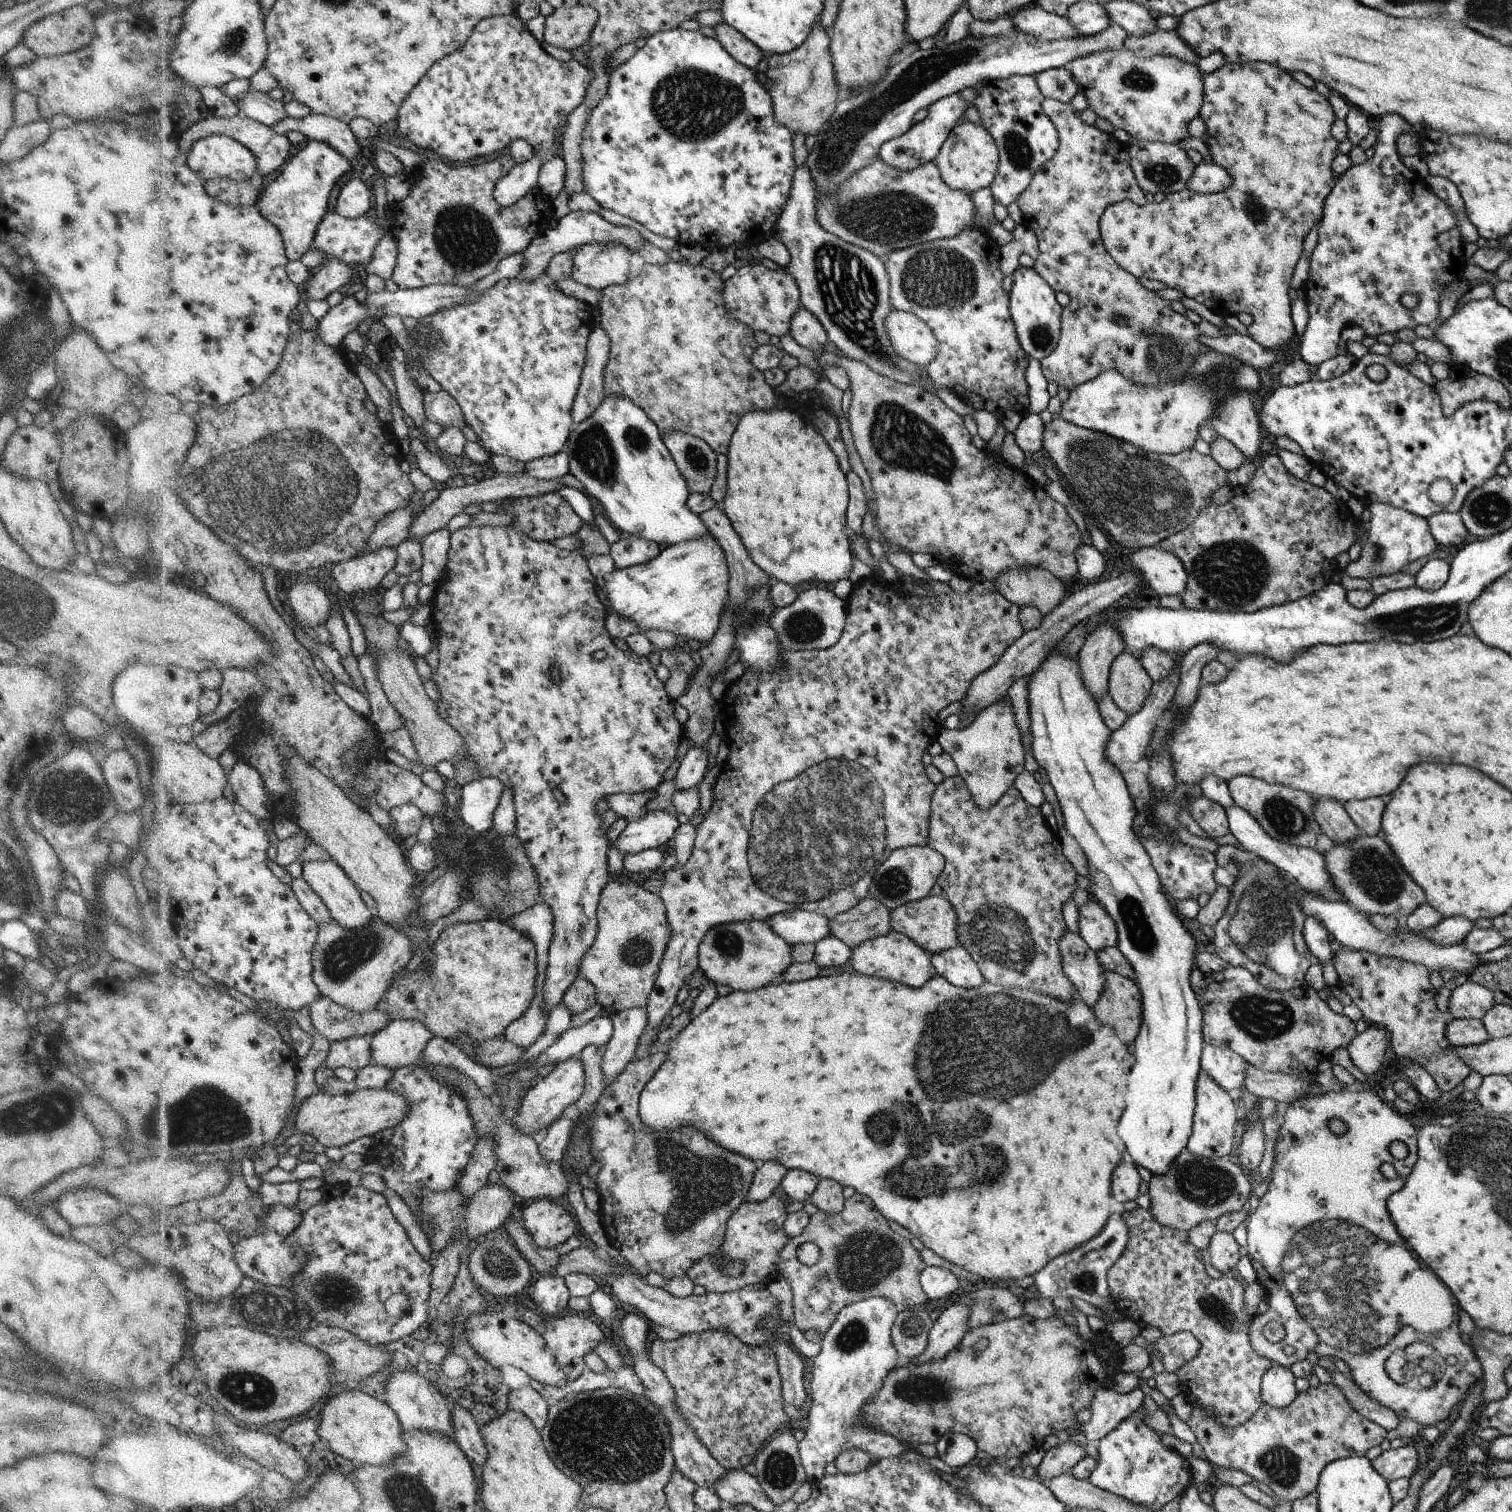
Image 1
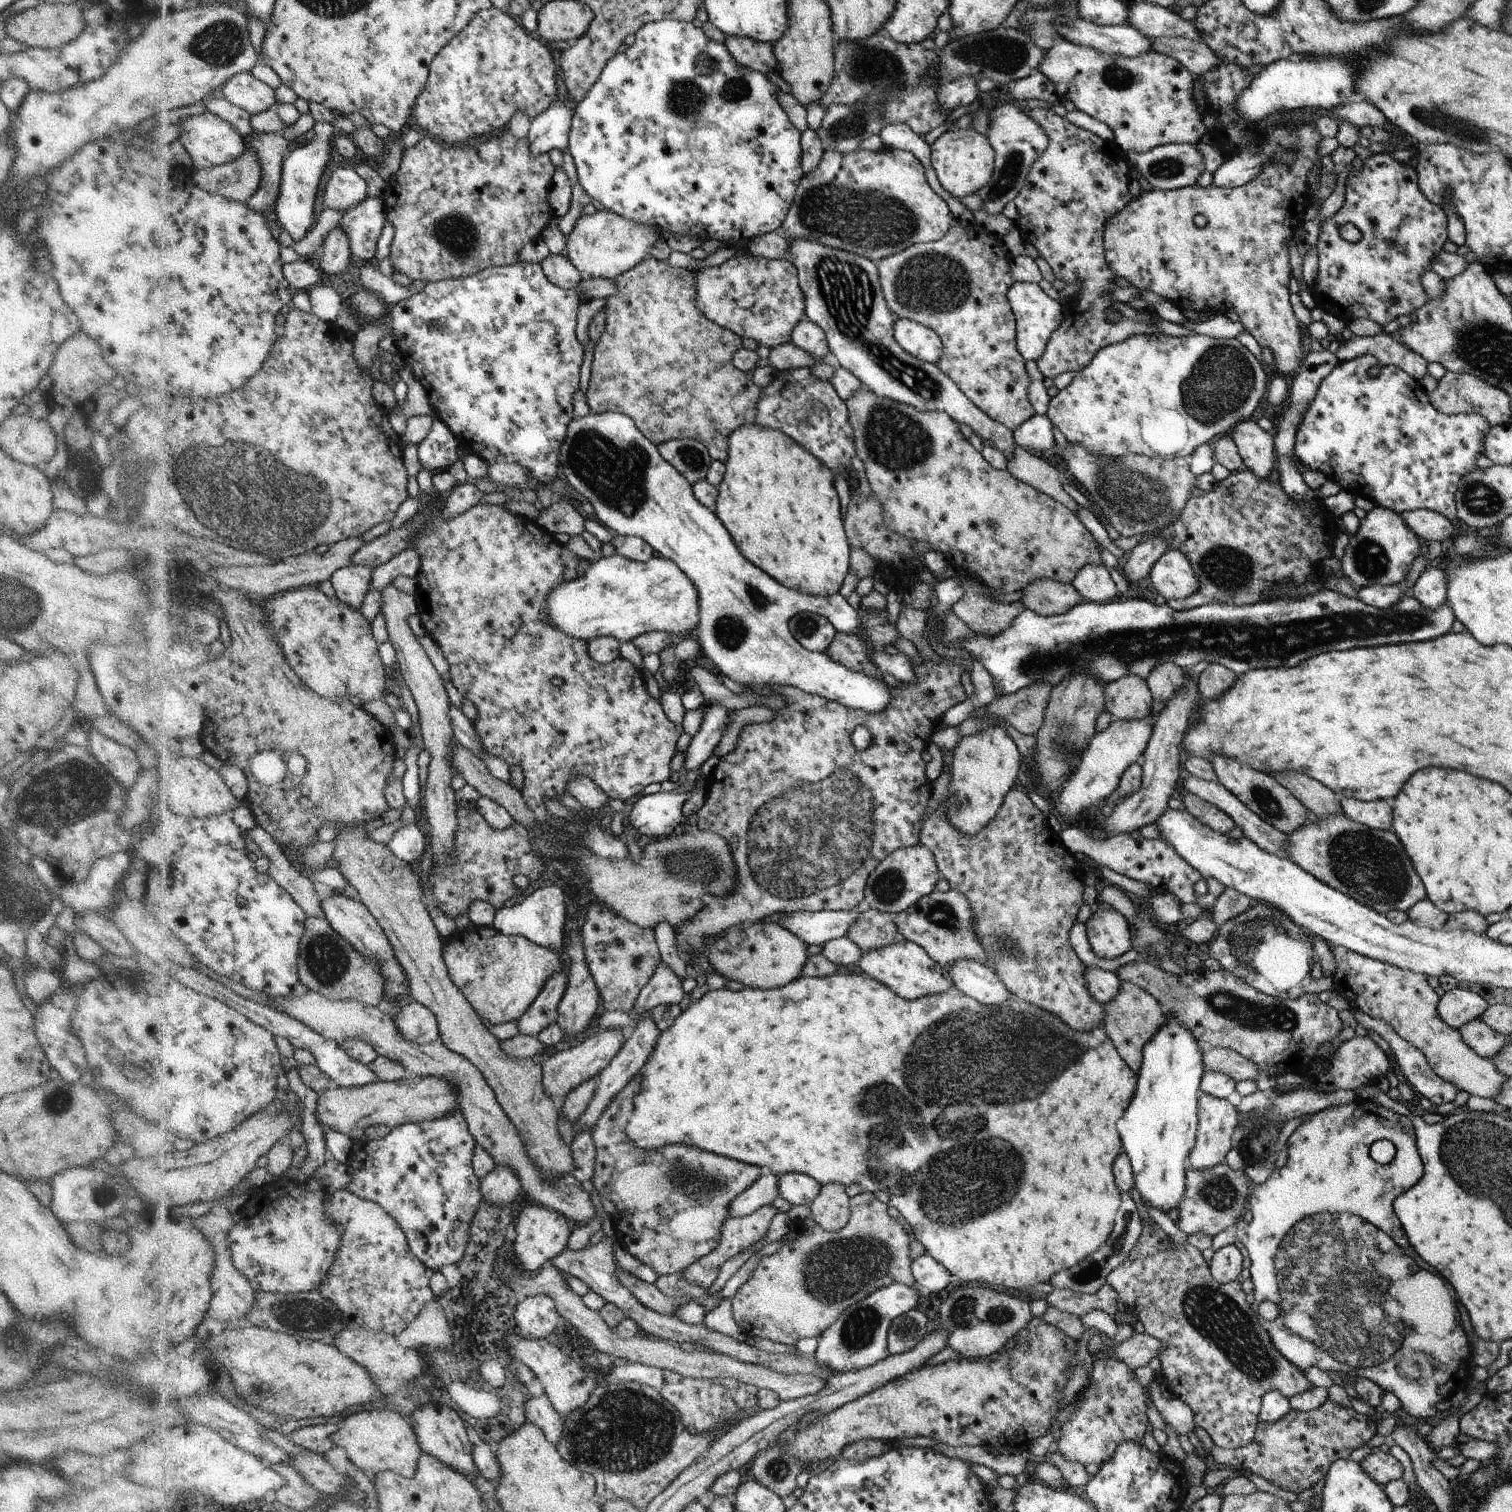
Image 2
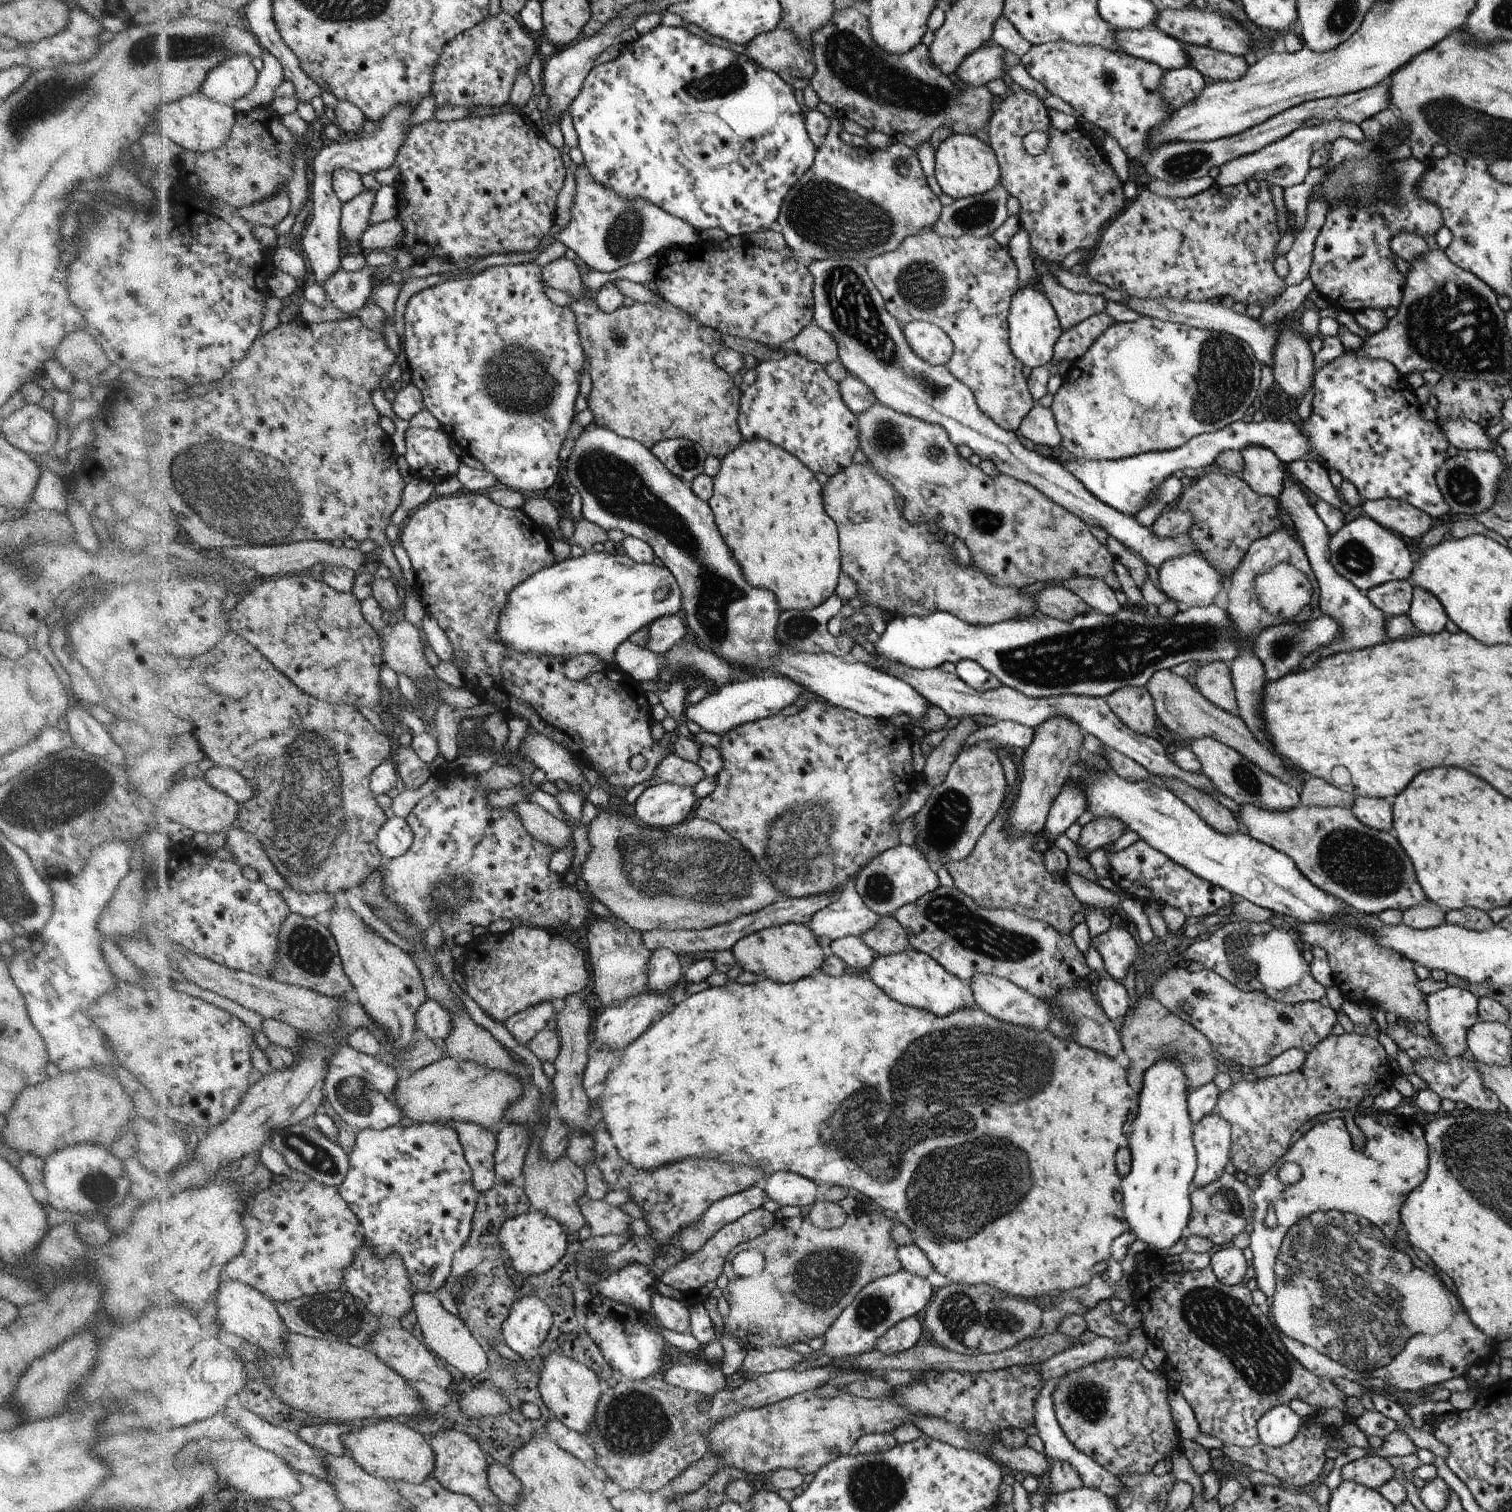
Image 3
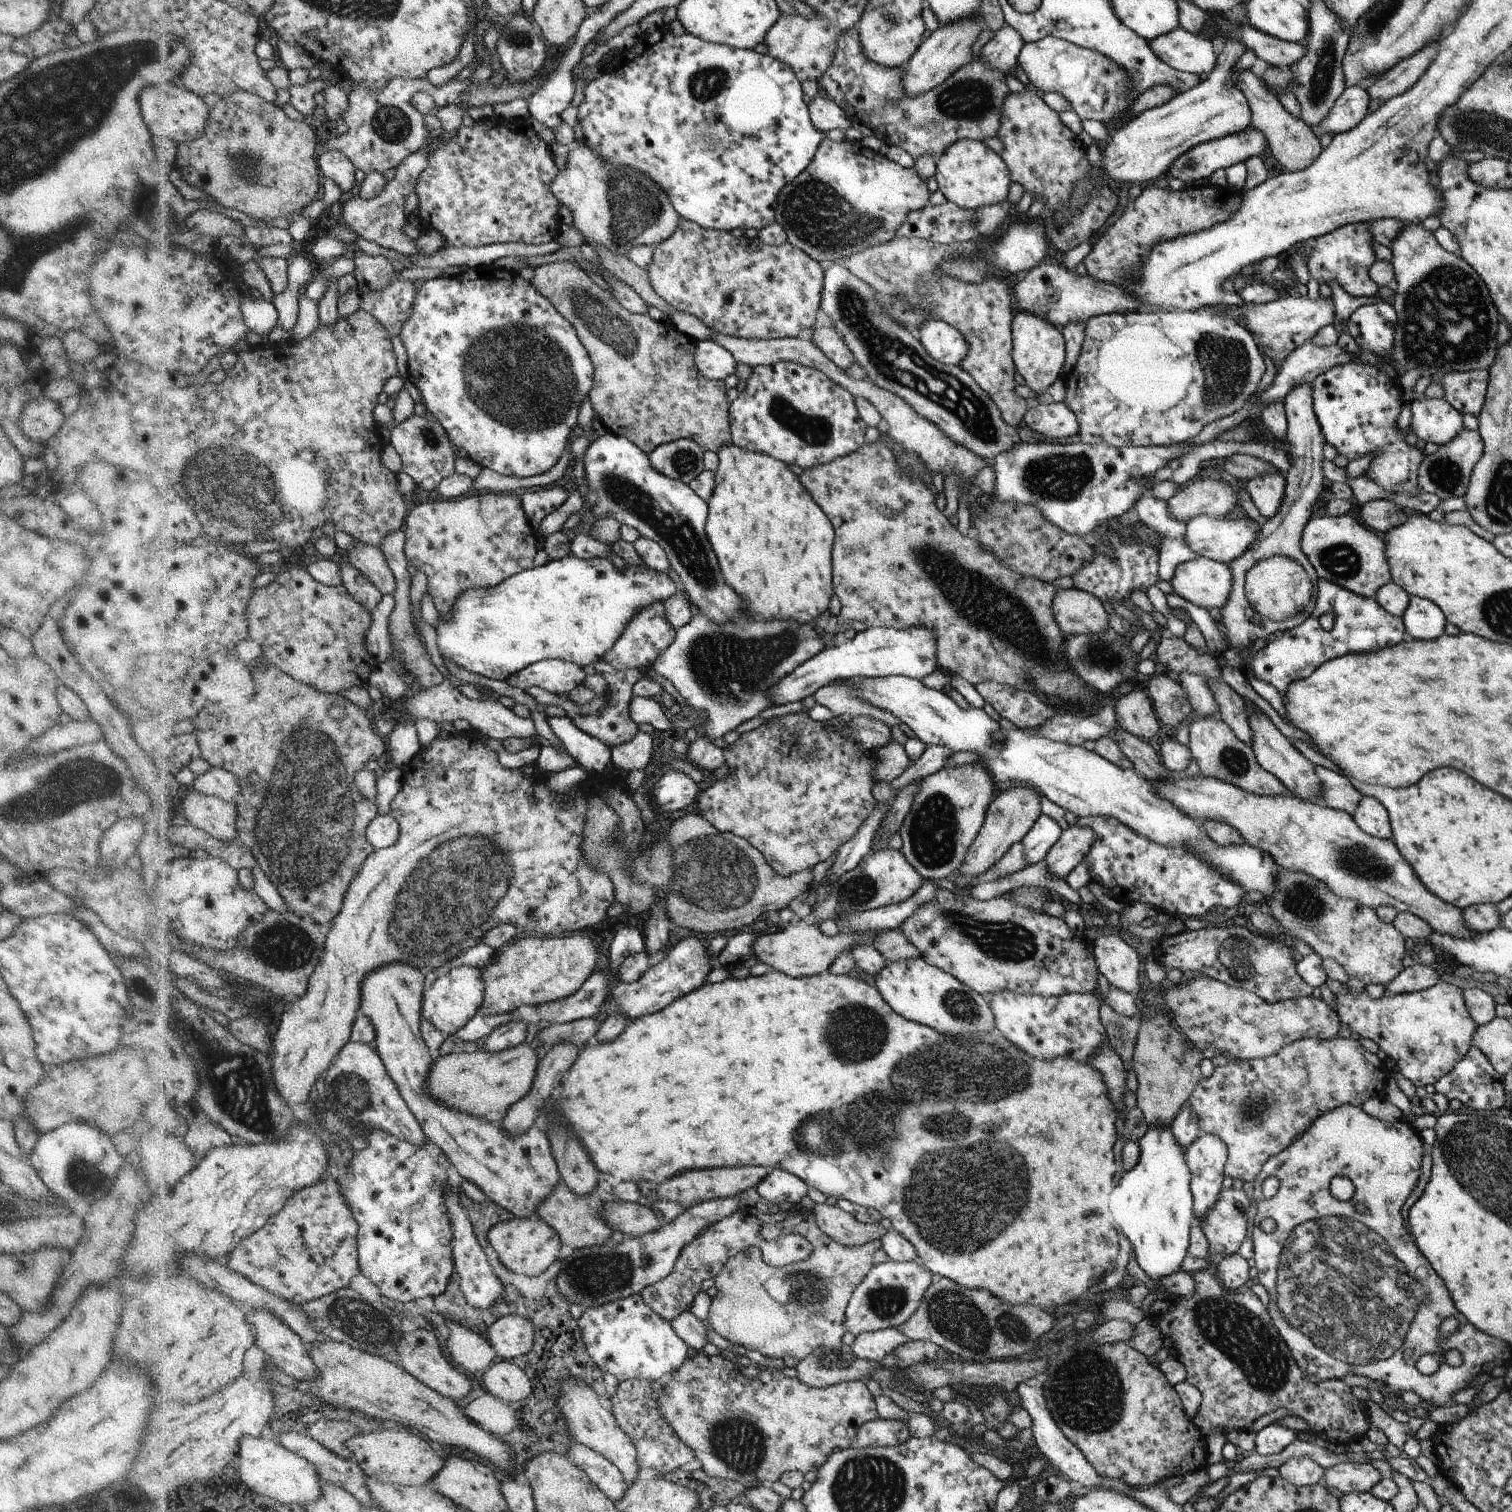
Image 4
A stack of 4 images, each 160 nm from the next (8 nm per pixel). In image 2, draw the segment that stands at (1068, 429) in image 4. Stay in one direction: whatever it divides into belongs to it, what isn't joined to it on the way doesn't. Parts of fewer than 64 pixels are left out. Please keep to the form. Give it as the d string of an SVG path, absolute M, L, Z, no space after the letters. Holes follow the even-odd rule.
M1035 414L1021 427L1012 430L1014 442L1021 448L1044 452L1055 447L1053 424L1047 415Z

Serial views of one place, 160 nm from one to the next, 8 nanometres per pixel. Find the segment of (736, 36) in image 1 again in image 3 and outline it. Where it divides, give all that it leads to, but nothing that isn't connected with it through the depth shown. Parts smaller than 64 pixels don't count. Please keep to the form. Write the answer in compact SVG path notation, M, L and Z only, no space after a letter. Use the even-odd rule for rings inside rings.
M782 24L773 31L762 33L750 40L745 46L746 54L758 65L766 70L778 73L792 88L804 90L815 73L812 46L808 42L800 43L791 30Z

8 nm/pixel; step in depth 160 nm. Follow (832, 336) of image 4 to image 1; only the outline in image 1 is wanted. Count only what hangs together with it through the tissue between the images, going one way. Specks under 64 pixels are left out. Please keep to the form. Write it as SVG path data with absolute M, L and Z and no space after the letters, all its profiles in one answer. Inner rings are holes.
M801 306L794 314L789 334L800 346L809 348L816 354L820 354L823 346L829 343L826 329L819 318L804 306Z

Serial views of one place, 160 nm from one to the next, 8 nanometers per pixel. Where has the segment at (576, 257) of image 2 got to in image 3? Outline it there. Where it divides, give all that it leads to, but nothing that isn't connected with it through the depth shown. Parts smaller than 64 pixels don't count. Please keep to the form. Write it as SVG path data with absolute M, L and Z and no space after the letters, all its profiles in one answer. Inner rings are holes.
M583 164L578 166L575 183L577 191L571 221L555 240L570 248L592 270L612 272L626 264L647 261L672 246L691 245L700 240L693 225L645 200L619 197L595 181Z

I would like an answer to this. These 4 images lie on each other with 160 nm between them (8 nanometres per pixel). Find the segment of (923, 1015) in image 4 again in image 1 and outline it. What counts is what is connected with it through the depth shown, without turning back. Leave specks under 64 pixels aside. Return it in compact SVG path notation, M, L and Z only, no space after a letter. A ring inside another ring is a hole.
M891 930L887 935L866 939L864 943L851 951L847 968L853 969L861 975L888 979L918 988L936 974L932 954L923 949L917 941L910 940L909 936L898 931Z

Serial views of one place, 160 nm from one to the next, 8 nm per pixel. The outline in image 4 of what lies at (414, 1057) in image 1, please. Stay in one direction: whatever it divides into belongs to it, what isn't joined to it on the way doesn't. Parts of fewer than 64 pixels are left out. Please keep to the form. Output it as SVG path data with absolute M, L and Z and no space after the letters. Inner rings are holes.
M462 965L439 973L437 980L424 992L421 1016L446 1036L454 1035L478 1012L484 996L484 983L478 967Z

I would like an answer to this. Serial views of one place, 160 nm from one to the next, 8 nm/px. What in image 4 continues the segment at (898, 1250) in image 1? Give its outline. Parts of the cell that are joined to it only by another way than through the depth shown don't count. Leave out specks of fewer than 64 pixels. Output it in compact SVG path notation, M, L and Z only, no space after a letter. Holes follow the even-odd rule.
M802 1209L794 1218L788 1218L777 1224L762 1222L762 1236L767 1241L788 1233L806 1236L813 1246L811 1255L805 1261L774 1267L765 1263L759 1247L750 1247L745 1251L740 1251L733 1256L734 1260L730 1260L730 1264L725 1264L725 1268L712 1281L716 1284L717 1293L712 1295L706 1324L726 1340L744 1346L750 1351L756 1350L764 1356L782 1359L784 1356L794 1356L801 1361L810 1353L817 1353L822 1347L834 1350L841 1348L842 1336L846 1332L844 1322L849 1300L856 1292L856 1288L866 1280L871 1269L876 1264L890 1261L890 1258L878 1239L861 1245L843 1245L835 1241L822 1232L812 1210Z

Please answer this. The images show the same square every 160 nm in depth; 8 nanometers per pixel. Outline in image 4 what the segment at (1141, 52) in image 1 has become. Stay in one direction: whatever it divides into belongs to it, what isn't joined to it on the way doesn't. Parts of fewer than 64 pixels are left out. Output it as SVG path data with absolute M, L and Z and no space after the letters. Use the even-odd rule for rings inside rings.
M1250 69L1237 72L1235 84L1245 93L1249 101L1252 112L1251 126L1265 134L1270 152L1272 152L1274 158L1290 172L1307 169L1323 151L1319 138L1313 130L1304 121L1291 115L1282 106L1279 98L1266 89L1262 79L1254 75Z

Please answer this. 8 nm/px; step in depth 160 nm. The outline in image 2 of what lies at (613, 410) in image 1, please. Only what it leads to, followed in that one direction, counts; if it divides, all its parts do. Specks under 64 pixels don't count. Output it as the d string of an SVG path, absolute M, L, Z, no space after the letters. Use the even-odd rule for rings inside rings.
M620 412L589 414L574 418L569 424L569 436L560 448L562 472L566 480L594 508L594 515L602 526L618 535L642 538L662 557L672 560L690 578L698 589L698 626L692 632L694 639L710 660L724 675L734 682L762 686L792 686L806 693L826 697L854 710L864 710L870 714L882 712L890 704L890 688L884 680L876 680L862 672L850 670L844 664L834 661L828 653L804 649L789 632L789 621L801 611L813 611L827 617L837 632L858 634L862 630L862 620L858 610L854 610L839 593L830 596L812 596L774 582L766 572L756 568L752 562L742 560L740 550L734 546L729 530L722 524L717 514L702 505L694 497L693 486L672 464L661 456L657 446L652 444L634 420Z

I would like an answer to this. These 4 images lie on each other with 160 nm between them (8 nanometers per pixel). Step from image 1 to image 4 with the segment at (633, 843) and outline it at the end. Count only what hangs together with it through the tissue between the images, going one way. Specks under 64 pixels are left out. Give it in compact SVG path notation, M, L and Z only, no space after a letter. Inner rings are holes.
M670 771L652 786L651 798L658 812L672 814L695 802L702 789L687 774Z

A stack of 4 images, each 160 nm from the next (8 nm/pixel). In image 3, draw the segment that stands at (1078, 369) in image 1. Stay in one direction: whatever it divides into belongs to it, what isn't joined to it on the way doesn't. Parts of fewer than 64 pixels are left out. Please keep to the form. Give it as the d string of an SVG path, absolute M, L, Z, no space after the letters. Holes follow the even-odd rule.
M1024 89L1003 96L988 127L989 145L1000 162L1001 183L1020 202L1017 213L1020 228L1029 234L1033 251L1054 263L1062 262L1070 252L1082 250L1080 267L1085 267L1090 248L1094 248L1100 238L1102 226L1124 208L1122 182L1116 170L1106 162L1103 146L1092 134L1088 136L1076 130L1076 126L1067 131L1054 128L1043 100ZM1032 131L1049 131L1048 148L1037 156L1028 154L1022 145L1022 138Z

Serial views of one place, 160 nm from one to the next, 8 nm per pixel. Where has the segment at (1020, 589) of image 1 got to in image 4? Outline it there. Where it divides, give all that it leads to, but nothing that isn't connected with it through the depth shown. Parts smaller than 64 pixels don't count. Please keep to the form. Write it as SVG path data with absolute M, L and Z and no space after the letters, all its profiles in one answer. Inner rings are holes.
M1076 587L1057 592L1052 607L1054 618L1065 635L1101 633L1110 627L1104 602Z

